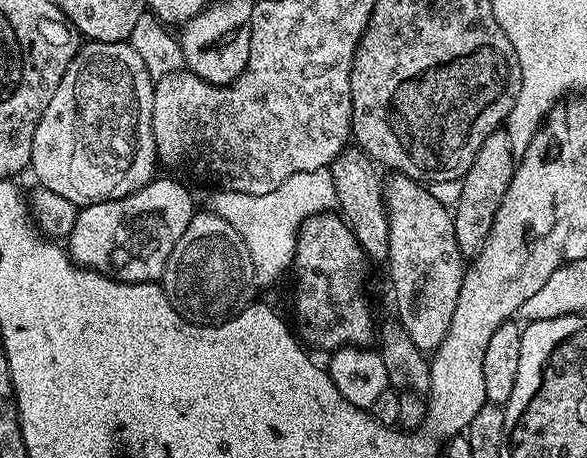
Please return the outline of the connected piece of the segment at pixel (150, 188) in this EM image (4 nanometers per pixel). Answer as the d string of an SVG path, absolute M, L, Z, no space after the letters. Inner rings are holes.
M161 178L151 180L140 190L119 200L79 207L76 226L72 226L68 237L70 259L83 268L91 268L93 272L99 272L105 276L111 276L113 280L123 280L129 284L161 281L162 272L168 262L168 254L172 254L172 246L180 242L180 234L188 230L188 222L192 222L195 211L194 200L190 197L189 190L180 181L161 180Z

